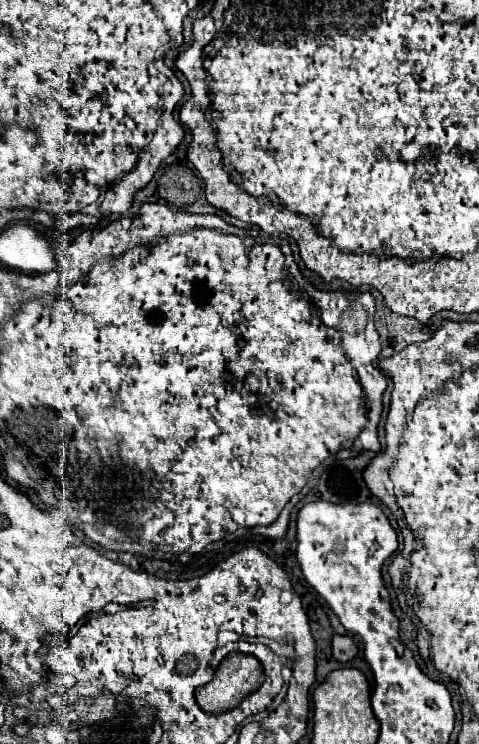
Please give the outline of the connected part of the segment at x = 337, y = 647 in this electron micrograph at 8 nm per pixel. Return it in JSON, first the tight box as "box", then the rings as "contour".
{"box":[332,636,358,664],"contour":[[[334,636],[332,638],[332,654],[338,662],[346,664],[348,660],[352,660],[356,656],[358,648],[354,646],[354,642],[348,636]]]}

